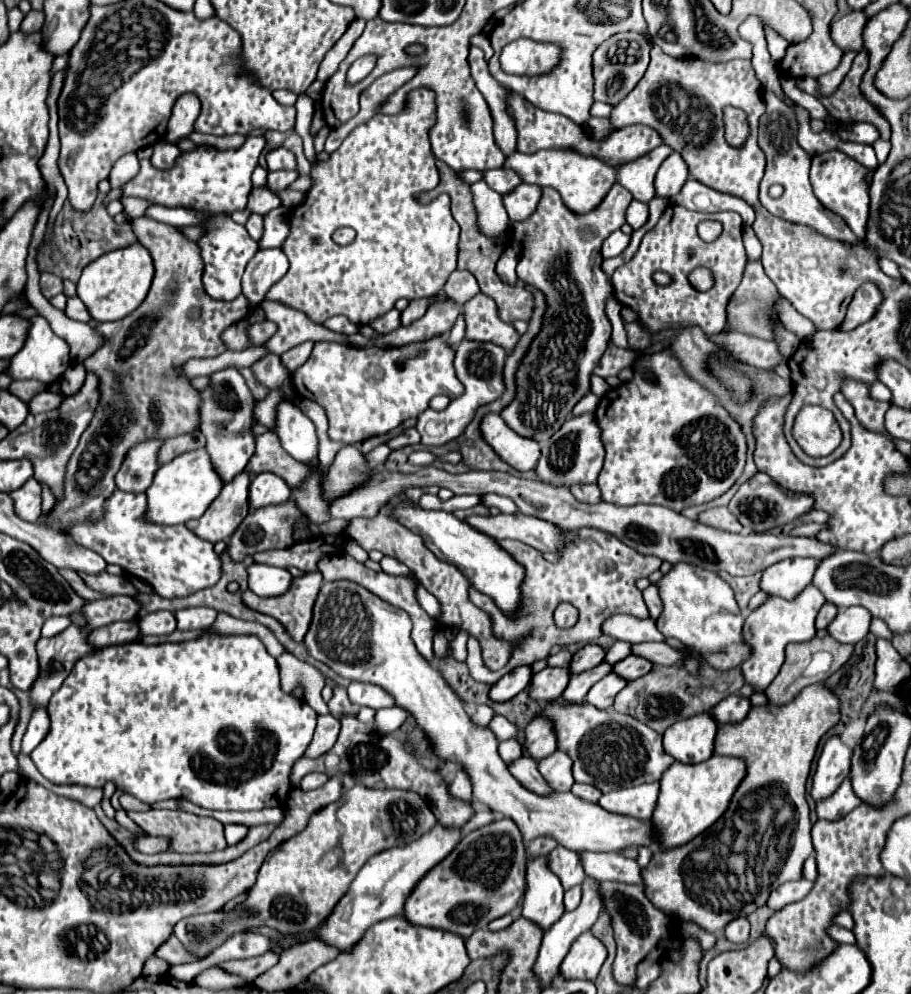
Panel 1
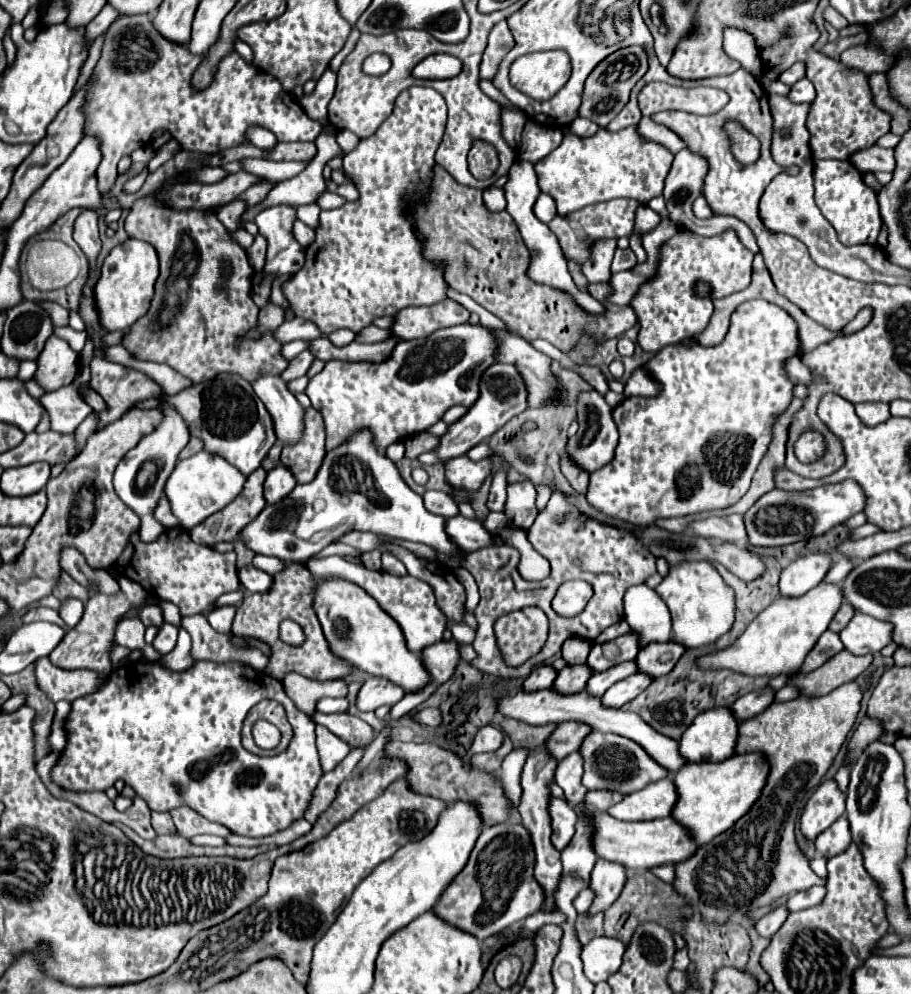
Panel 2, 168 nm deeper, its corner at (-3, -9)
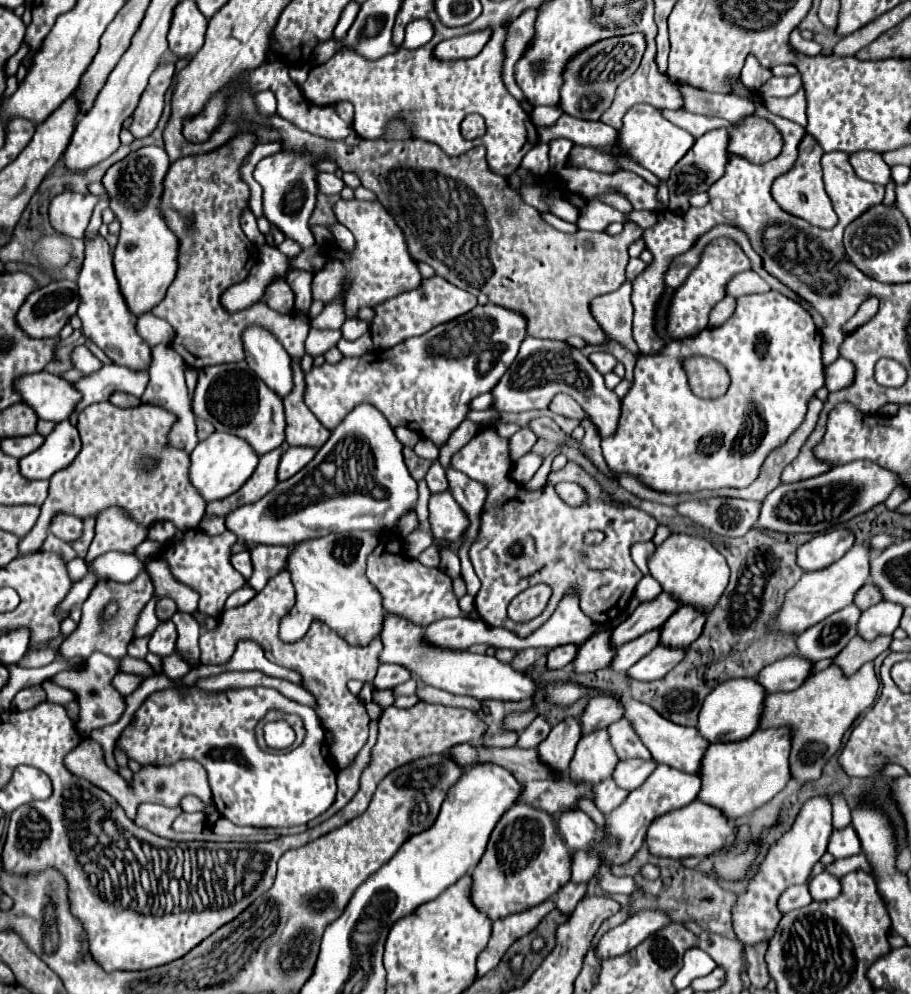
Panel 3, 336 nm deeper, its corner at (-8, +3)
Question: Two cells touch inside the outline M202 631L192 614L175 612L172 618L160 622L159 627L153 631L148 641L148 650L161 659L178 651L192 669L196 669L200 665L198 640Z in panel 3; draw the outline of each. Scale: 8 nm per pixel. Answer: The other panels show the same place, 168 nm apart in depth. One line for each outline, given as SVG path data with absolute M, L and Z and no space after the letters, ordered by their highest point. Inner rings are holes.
M178 611L170 619L175 623L178 634L176 651L190 663L192 669L196 669L200 665L198 640L203 630L192 614Z
M171 619L160 622L159 627L153 631L148 641L148 650L160 656L161 659L167 657L176 652L177 637L177 629Z

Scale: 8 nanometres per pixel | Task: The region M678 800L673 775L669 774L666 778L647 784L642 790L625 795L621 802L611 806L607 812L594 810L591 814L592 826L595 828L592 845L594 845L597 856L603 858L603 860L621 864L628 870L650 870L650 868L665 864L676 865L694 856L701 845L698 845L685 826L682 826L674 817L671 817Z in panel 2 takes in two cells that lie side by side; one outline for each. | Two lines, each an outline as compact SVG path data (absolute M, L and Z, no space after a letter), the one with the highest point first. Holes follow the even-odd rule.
M669 774L666 778L647 784L642 790L625 795L621 802L617 802L607 811L608 815L620 821L650 821L659 818L671 817L679 800L677 788L674 785L673 775Z
M594 810L591 818L595 828L592 845L597 856L621 864L628 870L650 870L665 864L676 865L694 856L701 848L687 828L674 817L629 822L615 820L607 812Z

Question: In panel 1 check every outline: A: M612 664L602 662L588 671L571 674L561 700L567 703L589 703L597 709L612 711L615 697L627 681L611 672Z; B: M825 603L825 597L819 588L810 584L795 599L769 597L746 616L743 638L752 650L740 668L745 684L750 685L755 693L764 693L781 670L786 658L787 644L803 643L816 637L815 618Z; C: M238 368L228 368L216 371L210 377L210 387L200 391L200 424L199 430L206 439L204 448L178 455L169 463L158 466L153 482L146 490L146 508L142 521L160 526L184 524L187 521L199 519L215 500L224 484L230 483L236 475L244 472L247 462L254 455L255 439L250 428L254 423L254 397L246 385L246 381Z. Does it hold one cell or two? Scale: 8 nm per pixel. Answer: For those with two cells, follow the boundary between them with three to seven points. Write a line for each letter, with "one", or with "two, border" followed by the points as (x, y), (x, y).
A: two, border (610, 672), (605, 674), (586, 693), (586, 701)
B: one
C: two, border (204, 447), (212, 467), (224, 483)

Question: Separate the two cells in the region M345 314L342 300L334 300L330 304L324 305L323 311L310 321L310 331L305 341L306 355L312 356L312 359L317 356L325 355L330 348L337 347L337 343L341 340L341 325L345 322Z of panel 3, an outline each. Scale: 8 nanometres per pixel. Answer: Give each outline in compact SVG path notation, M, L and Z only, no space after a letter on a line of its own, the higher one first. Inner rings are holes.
M334 300L324 305L323 311L313 321L310 321L310 329L340 330L345 319L342 300Z
M310 329L309 335L305 341L306 355L312 356L312 359L317 356L325 355L330 348L337 347L337 343L343 335L340 330L318 330Z

